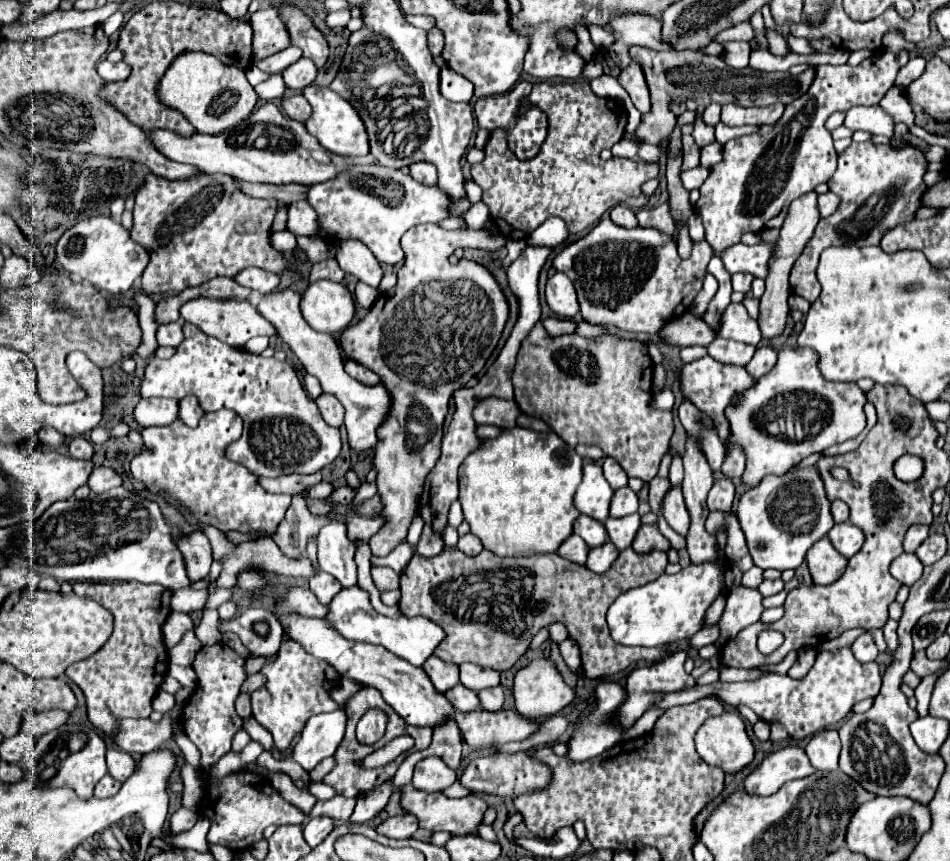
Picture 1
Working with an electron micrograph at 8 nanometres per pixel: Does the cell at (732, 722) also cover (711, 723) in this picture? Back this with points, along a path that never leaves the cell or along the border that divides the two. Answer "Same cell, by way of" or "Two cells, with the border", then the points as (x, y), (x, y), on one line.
Same cell, by way of (721, 725)

